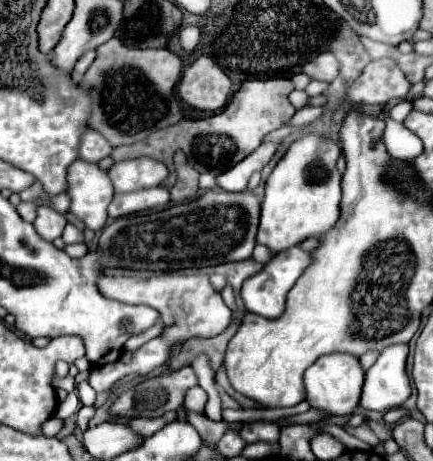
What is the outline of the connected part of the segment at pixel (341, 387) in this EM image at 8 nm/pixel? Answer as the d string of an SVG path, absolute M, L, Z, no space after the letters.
M332 353L332 355L320 357L304 373L306 401L310 403L312 409L316 409L328 417L352 415L360 401L362 383L364 383L364 371L360 367L360 361L356 357L346 357L346 353Z

